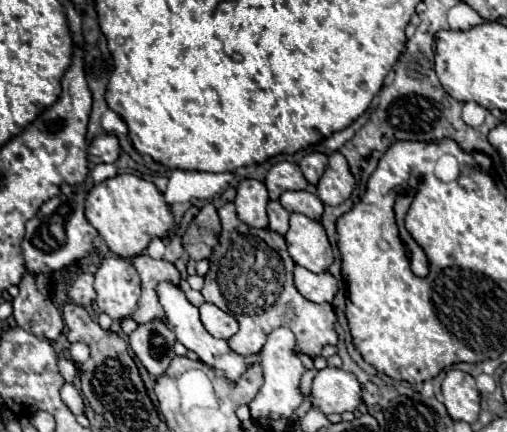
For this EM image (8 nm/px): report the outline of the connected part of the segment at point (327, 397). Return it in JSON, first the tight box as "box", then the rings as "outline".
{"box":[311,368,361,416],"outline":[[[325,368],[321,372],[317,372],[317,376],[313,378],[313,390],[311,390],[311,396],[313,396],[313,406],[323,412],[325,416],[337,412],[337,414],[343,414],[343,412],[355,412],[359,402],[361,402],[361,386],[357,382],[357,378],[345,370],[339,370],[339,368]]]}

